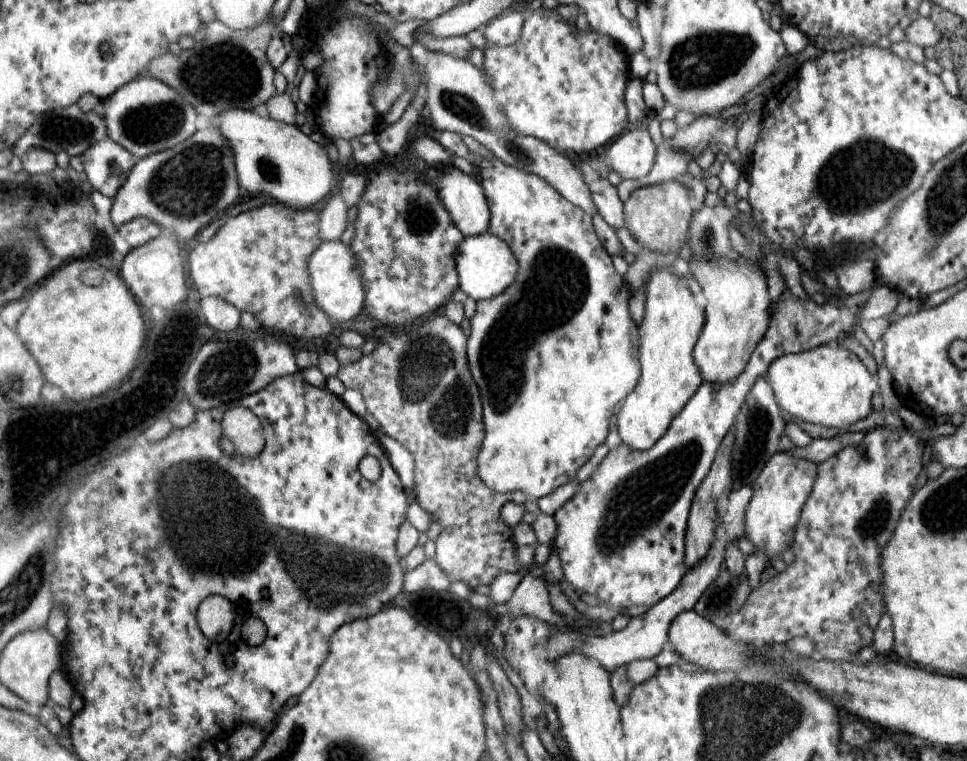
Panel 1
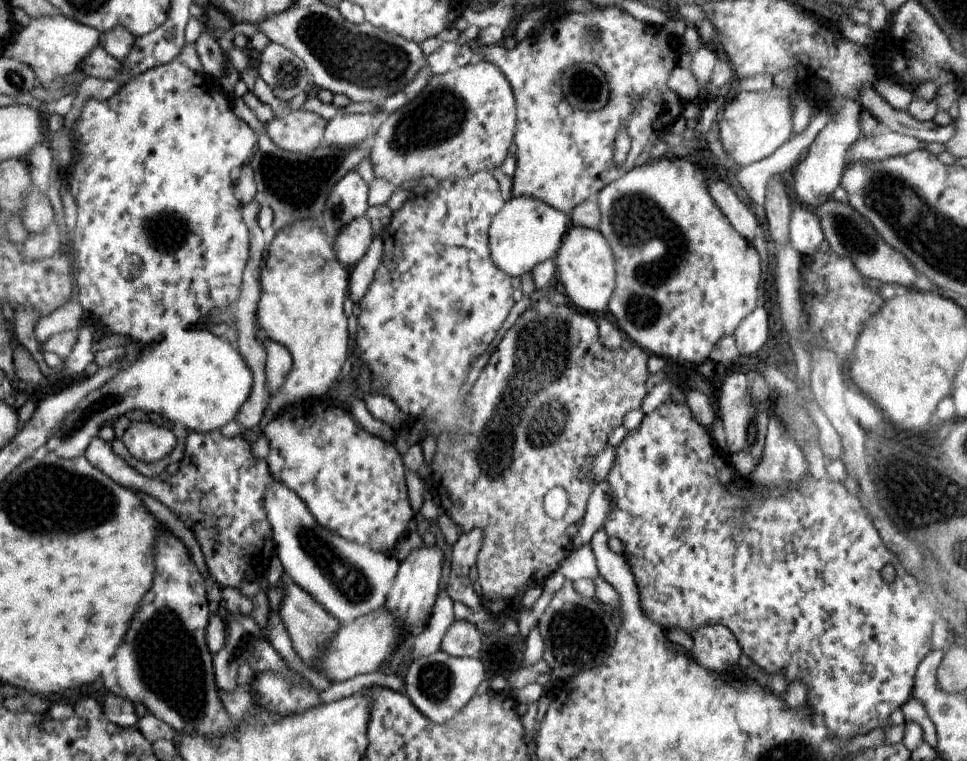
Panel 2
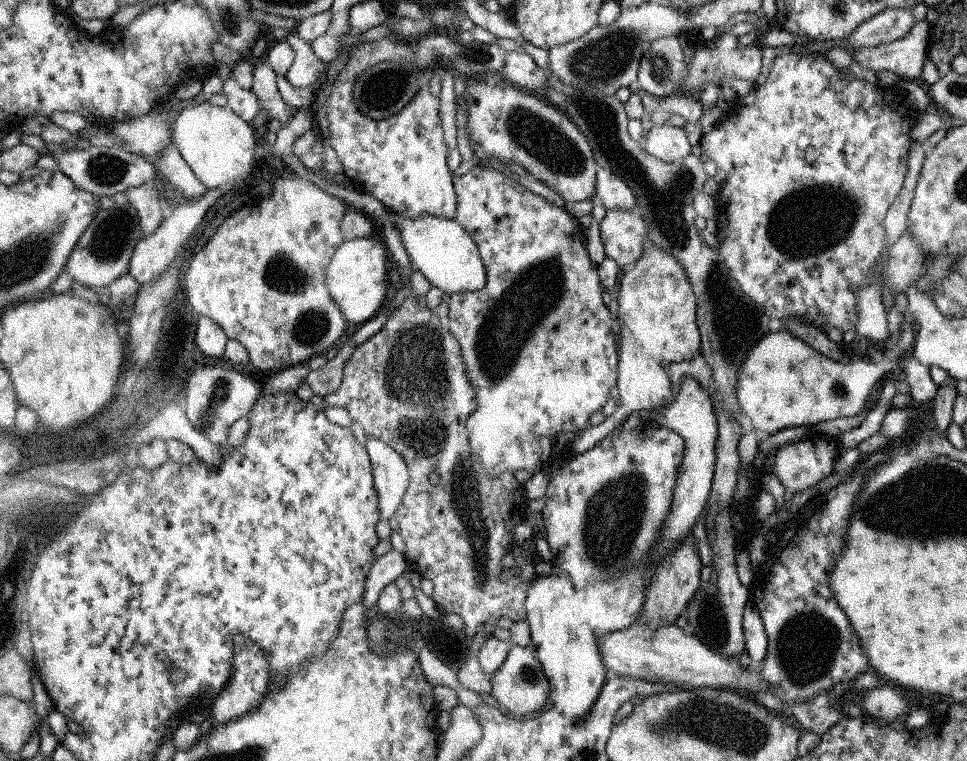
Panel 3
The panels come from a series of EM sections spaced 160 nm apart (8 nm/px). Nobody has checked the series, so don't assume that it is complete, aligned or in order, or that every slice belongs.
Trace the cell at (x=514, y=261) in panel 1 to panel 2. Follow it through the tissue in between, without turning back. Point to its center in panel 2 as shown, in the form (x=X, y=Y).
(x=523, y=232)

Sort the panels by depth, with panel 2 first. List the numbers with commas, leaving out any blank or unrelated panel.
2, 3, 1

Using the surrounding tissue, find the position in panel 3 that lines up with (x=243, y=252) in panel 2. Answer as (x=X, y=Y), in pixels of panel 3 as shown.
(x=715, y=257)

